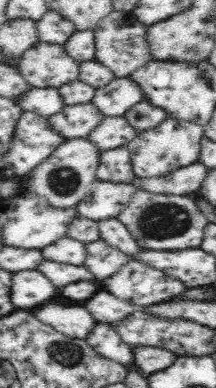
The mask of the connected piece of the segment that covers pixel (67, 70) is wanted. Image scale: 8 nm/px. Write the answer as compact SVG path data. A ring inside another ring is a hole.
M37 42L18 59L16 67L30 87L58 89L76 81L80 63L72 59L63 44Z

